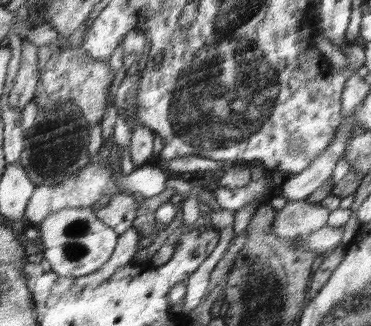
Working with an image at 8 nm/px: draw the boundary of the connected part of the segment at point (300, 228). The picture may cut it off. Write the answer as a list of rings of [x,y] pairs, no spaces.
[[[306,198],[291,201],[277,211],[271,229],[284,239],[308,235],[327,225],[330,212],[328,208],[308,203]]]

